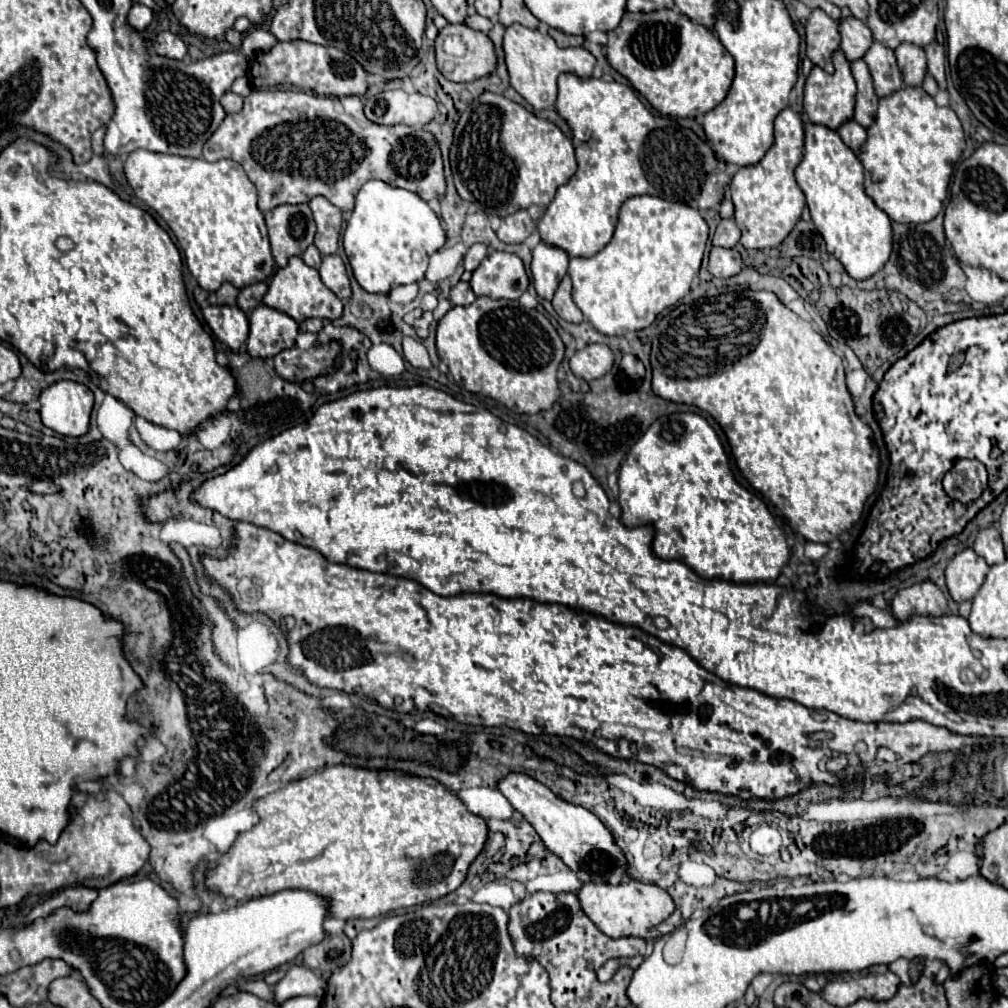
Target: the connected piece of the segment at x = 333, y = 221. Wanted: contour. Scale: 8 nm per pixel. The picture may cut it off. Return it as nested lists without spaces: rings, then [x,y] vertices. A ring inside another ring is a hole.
[[[316,195],[308,201],[314,221],[316,221],[316,239],[314,245],[322,255],[332,255],[338,251],[338,239],[340,239],[340,227],[342,227],[342,211],[328,203],[322,195]]]

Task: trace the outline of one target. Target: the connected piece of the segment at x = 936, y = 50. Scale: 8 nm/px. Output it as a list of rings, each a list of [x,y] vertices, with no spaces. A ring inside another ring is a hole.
[[[934,41],[924,51],[926,51],[926,57],[928,57],[928,73],[936,79],[940,89],[946,89],[946,75],[944,75],[946,55],[944,55],[944,47]]]

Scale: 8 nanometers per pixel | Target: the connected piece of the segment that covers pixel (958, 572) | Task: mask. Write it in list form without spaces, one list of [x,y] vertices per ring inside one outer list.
[[[974,549],[960,551],[946,565],[946,585],[956,603],[972,601],[984,577],[988,573],[988,563],[974,553]]]

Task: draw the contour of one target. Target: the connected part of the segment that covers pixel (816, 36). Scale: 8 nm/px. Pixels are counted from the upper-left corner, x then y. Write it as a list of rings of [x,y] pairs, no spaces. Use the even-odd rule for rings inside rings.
[[[814,9],[806,23],[806,55],[808,59],[832,75],[832,53],[840,47],[838,23],[824,11]]]

